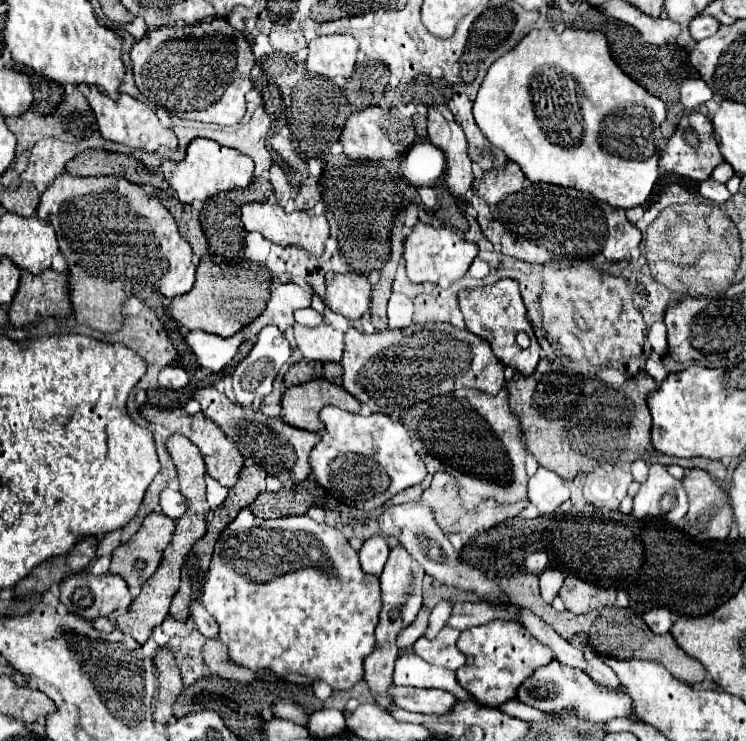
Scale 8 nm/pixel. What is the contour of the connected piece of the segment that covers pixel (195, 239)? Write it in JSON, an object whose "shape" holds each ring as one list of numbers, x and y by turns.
{"shape":[[158,193,160,201,164,203,164,207,172,213,172,217,176,219,178,223,178,229,180,229,180,235,192,245,192,251,198,255,198,257,204,257,208,255,208,243,204,243,206,235,200,235,202,233,202,223,200,223,200,213,192,213,192,209,188,205,182,205,180,201,172,199,168,193]]}

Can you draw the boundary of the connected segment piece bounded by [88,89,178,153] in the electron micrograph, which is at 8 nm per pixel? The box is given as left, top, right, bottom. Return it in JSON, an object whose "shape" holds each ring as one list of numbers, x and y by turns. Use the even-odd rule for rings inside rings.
{"shape":[[90,89,88,93,88,103,96,115,96,123,100,129,100,135,108,141,116,141,116,143,124,143,128,147,134,149,142,149,148,153,158,151,160,147,170,147,170,151,178,151,178,139,174,135,172,129,164,127,158,117,150,111,148,105,144,105,138,99,132,99,130,95,122,93,118,101,112,101,108,95,100,93,98,89]]}

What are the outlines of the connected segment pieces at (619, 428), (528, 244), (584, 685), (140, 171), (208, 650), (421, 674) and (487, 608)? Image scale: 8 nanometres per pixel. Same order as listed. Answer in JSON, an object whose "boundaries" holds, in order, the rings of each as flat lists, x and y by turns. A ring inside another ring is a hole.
{"boundaries":[[[542,359,532,375,516,373,506,383,506,389,510,411,522,423,520,433,526,451,540,463,540,467,554,471,562,479,574,479,582,471,592,471,592,465,596,465,600,459,610,463,632,463,636,459,662,465,678,463,684,469,704,469,720,481,726,477,726,467,722,461,704,457,678,459,652,447,652,417,646,399,658,389,658,383,648,373,638,373,620,385,620,391,616,391,600,379,586,379,582,375,566,373,564,369,556,367,556,363]],[[512,161,504,167,484,171,472,189,472,207,478,213,482,233,502,255,520,261,546,263,604,255,608,261,618,263,628,259,630,251,642,241,640,229,626,219,622,209,610,207,576,189,534,183]],[[552,661,528,677,520,685,520,693,516,693,516,699,540,709,540,711,564,711,564,709,574,709,578,711,580,719,588,719,594,723,604,723,614,717,634,717,634,701,630,695,620,687,620,689,606,689,598,683,594,683,584,671,566,667,560,661]],[[88,149,76,155,76,159,68,161,66,173,72,177,96,177,96,175,116,175,124,177,136,185,152,185,161,190,168,189,167,182,158,173,148,173,134,157,100,151,100,149]],[[220,639,206,641,202,655,204,655,208,669,218,677,232,679,232,681,238,681,238,683,252,683,256,679,256,671,252,673,246,667,240,667,240,665,236,665,228,659,228,649,224,647,224,643]],[[412,651,398,657,392,681,394,685,410,685,418,689,444,689,452,691,458,701,476,701,472,695,468,695,468,691,460,687,454,671,430,665]],[[478,601,478,603,454,603,452,605,452,615,448,619,448,627,464,631,468,627,478,627,484,625,492,619,506,619,514,621,516,619,516,607,510,609,494,609,492,605]]]}

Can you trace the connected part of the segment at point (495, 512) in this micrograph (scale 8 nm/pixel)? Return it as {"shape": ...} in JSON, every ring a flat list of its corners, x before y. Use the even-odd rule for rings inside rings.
{"shape":[[436,473,434,479,432,479,432,485,422,493,420,497,420,503,424,503,426,507,432,509,432,513,436,515,436,523,442,527,442,531,446,535,450,533,466,533,470,537,490,529,490,527,496,527,498,523,506,521,508,517,516,517,528,503,526,501,520,501,520,503,514,503,514,505,498,505,496,501,488,499,482,507,482,511,464,511,462,509,462,503,460,503,460,497,458,497,458,491,456,491,456,481,454,477,450,477,448,473]]}

